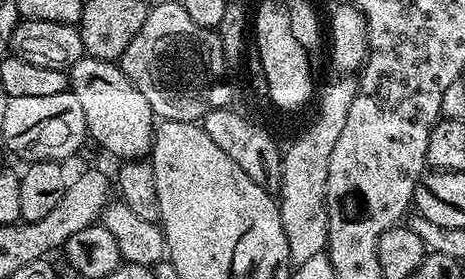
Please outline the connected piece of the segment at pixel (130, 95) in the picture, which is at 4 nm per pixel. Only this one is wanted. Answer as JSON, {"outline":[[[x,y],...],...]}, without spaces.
{"outline":[[[86,56],[74,64],[68,76],[71,92],[83,107],[85,128],[92,141],[94,138],[117,160],[141,160],[152,151],[155,133],[153,109],[117,62]]]}

